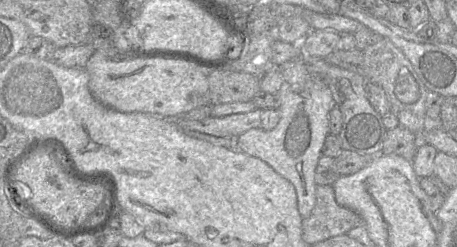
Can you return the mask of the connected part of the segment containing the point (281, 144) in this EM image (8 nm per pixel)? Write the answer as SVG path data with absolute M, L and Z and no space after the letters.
M311 77L300 88L286 87L280 93L280 120L274 129L252 128L235 139L237 150L263 160L294 185L298 211L303 219L310 216L316 203L315 171L329 134L329 113L335 105L324 80Z

